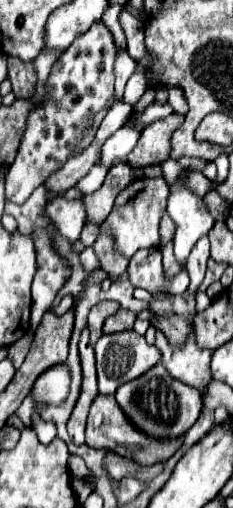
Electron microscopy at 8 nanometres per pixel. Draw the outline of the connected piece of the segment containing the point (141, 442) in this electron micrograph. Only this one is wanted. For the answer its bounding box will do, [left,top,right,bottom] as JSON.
[86,394,182,466]

